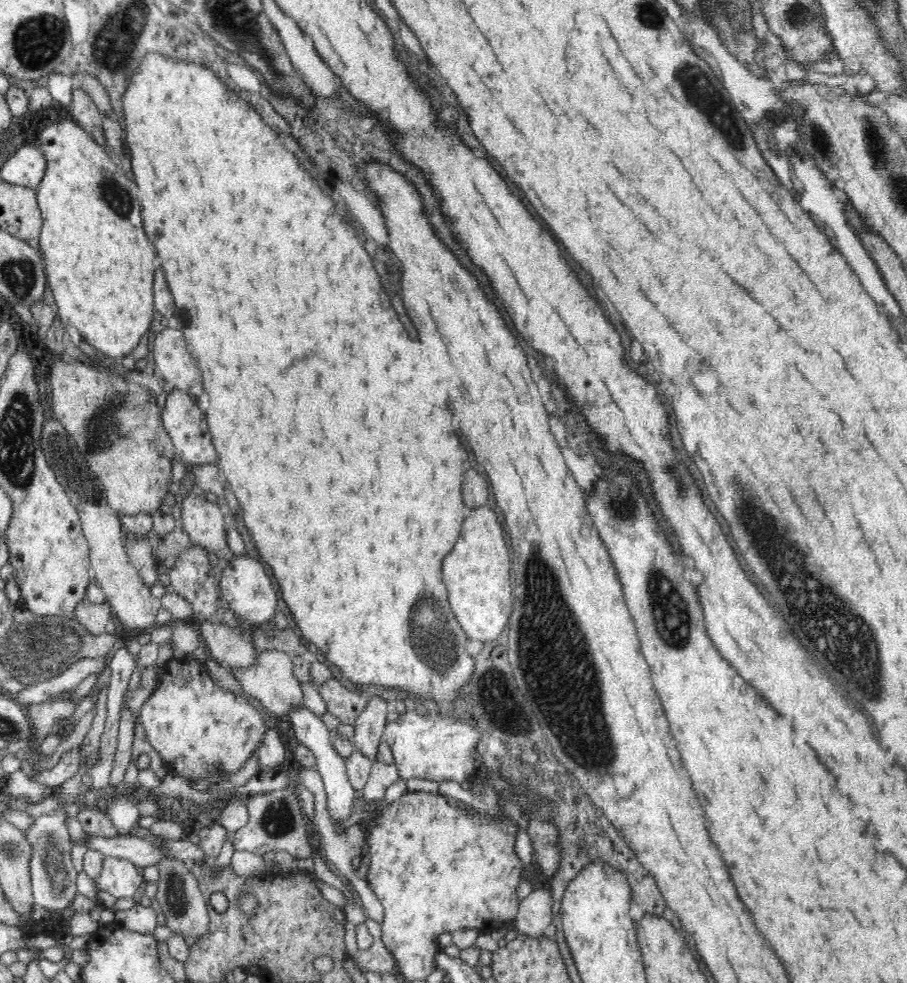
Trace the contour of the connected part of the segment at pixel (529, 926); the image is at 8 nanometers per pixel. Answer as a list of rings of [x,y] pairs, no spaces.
[[[545,889],[532,891],[519,902],[515,930],[528,936],[540,936],[553,922],[552,895]]]

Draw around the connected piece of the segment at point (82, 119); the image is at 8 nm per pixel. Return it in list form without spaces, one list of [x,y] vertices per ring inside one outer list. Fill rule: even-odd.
[[[74,86],[73,102],[69,108],[72,119],[76,121],[100,145],[105,147],[106,138],[103,128],[103,116],[98,107],[82,87]]]

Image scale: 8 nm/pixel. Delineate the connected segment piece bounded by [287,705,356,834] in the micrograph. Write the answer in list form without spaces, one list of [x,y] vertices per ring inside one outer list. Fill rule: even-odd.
[[[304,705],[300,706],[300,708],[292,708],[287,715],[299,744],[302,743],[302,745],[306,746],[316,757],[317,769],[326,788],[327,809],[334,827],[342,834],[342,831],[345,831],[352,824],[351,818],[354,813],[354,800],[356,800],[354,798],[355,789],[352,787],[352,783],[349,782],[348,773],[345,769],[345,758],[340,756],[333,747],[331,741],[332,733],[328,731],[324,722]]]

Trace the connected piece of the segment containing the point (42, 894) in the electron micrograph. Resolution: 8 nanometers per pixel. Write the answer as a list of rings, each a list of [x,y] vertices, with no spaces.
[[[55,811],[52,815],[35,818],[35,822],[27,829],[25,834],[33,849],[30,864],[30,879],[32,879],[32,896],[35,904],[60,912],[72,904],[72,898],[76,898],[76,877],[78,871],[73,866],[71,852],[73,843],[68,832],[66,820],[68,816],[61,811]]]

